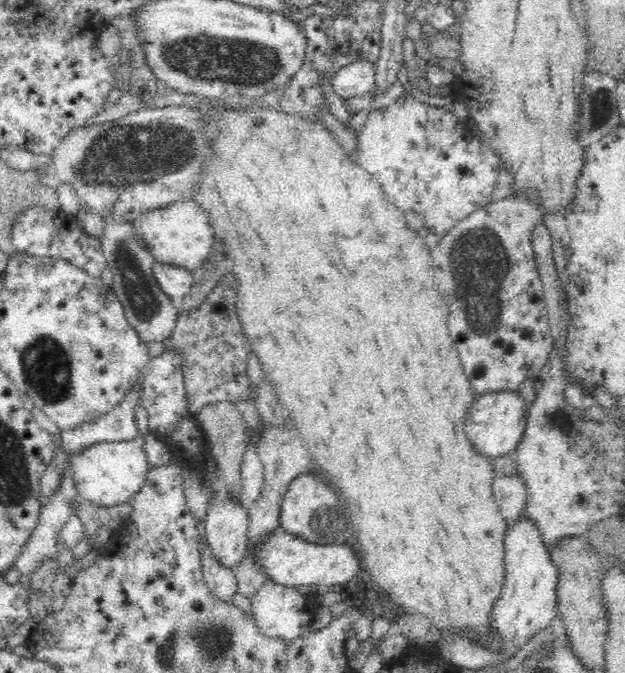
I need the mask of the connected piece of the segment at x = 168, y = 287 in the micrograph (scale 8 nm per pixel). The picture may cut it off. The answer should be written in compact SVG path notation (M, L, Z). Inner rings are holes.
M158 261L153 266L156 283L170 299L178 302L194 288L195 279L190 271Z

